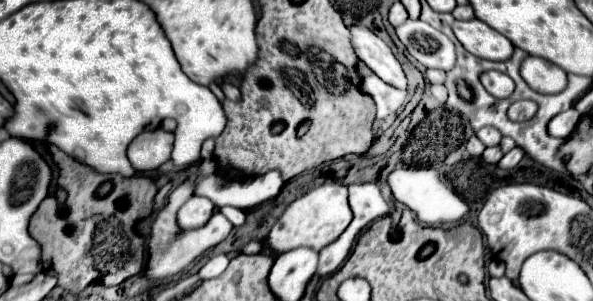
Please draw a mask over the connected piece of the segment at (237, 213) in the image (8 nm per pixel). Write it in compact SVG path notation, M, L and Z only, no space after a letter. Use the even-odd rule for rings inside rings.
M232 206L222 208L222 214L224 214L224 216L226 216L234 226L242 226L242 224L244 224L244 220L246 220L246 214L244 214L242 210L232 208Z

